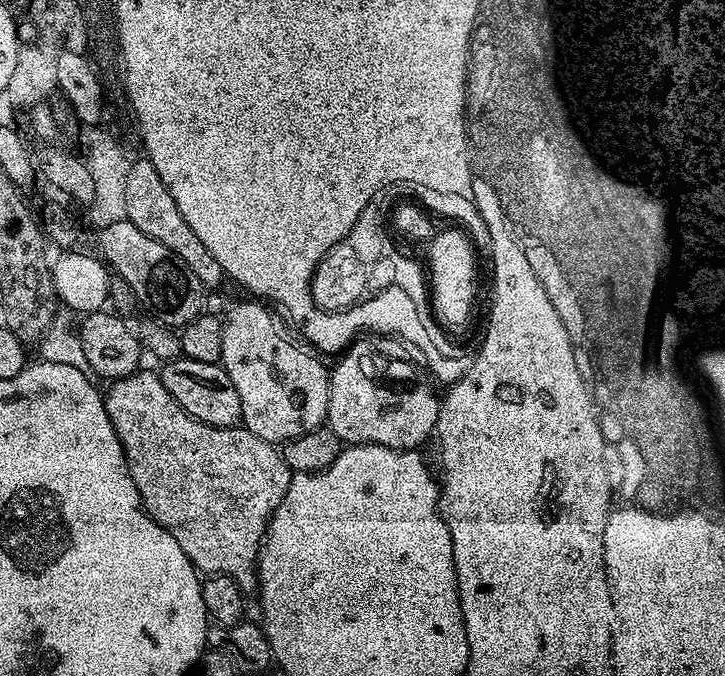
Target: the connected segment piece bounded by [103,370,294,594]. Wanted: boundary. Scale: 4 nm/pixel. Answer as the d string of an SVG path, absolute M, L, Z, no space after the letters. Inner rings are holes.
M137 370L131 372L128 376L123 376L120 380L111 381L107 385L108 392L106 388L103 393L106 414L110 414L110 422L124 447L128 473L138 490L140 503L144 505L144 511L151 516L152 520L158 526L165 528L174 538L174 542L178 542L178 546L182 546L182 554L186 554L186 558L190 558L190 562L196 567L197 573L207 574L208 576L228 576L240 587L241 592L245 594L251 593L251 588L253 591L258 584L260 545L264 543L264 534L268 530L268 520L272 516L272 511L282 502L294 473L289 468L288 463L284 461L281 449L277 445L258 438L258 434L254 434L249 428L243 426L219 428L218 426L210 426L206 422L186 414L186 410L182 410L182 406L178 406L178 402L174 402L170 390L166 390L166 386L160 381L159 375L155 371L144 371Z

